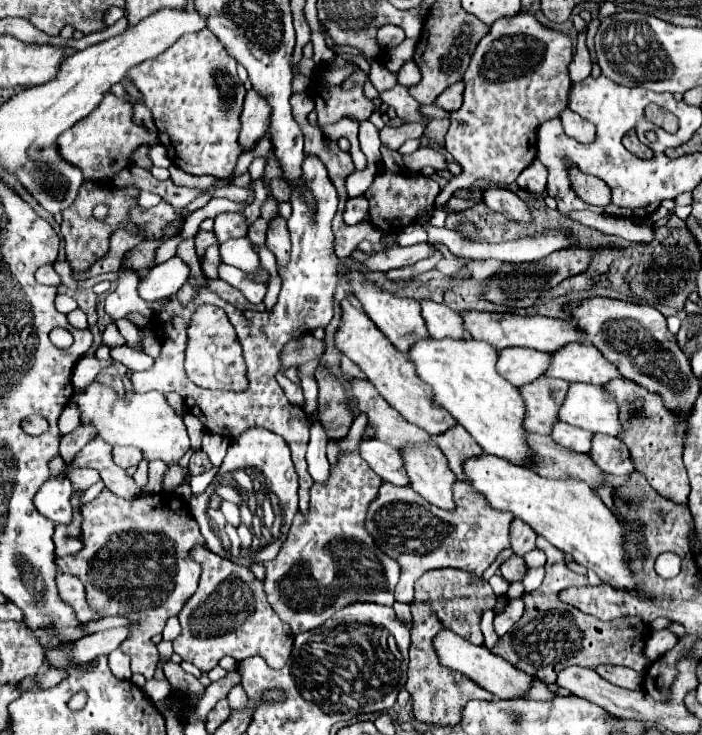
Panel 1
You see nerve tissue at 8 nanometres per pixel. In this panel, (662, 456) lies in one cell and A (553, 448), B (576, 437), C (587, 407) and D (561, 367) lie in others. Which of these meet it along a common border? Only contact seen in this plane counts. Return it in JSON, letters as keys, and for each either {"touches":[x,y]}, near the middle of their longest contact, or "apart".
{"A":"apart","B":"apart","C":{"touches":[618,409]},"D":{"touches":[611,381]}}

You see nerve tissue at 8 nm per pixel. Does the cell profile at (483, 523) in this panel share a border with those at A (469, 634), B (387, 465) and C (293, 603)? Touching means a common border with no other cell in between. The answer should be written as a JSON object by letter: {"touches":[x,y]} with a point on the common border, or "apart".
{"A":{"touches":[442,568]},"B":{"touches":[395,485]},"C":{"touches":[378,546]}}

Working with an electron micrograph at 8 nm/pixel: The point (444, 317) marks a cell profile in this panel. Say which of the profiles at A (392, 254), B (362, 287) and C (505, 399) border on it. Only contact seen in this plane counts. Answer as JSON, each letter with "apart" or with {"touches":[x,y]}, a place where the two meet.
{"A":"apart","B":{"touches":[424,318]},"C":{"touches":[448,338]}}

